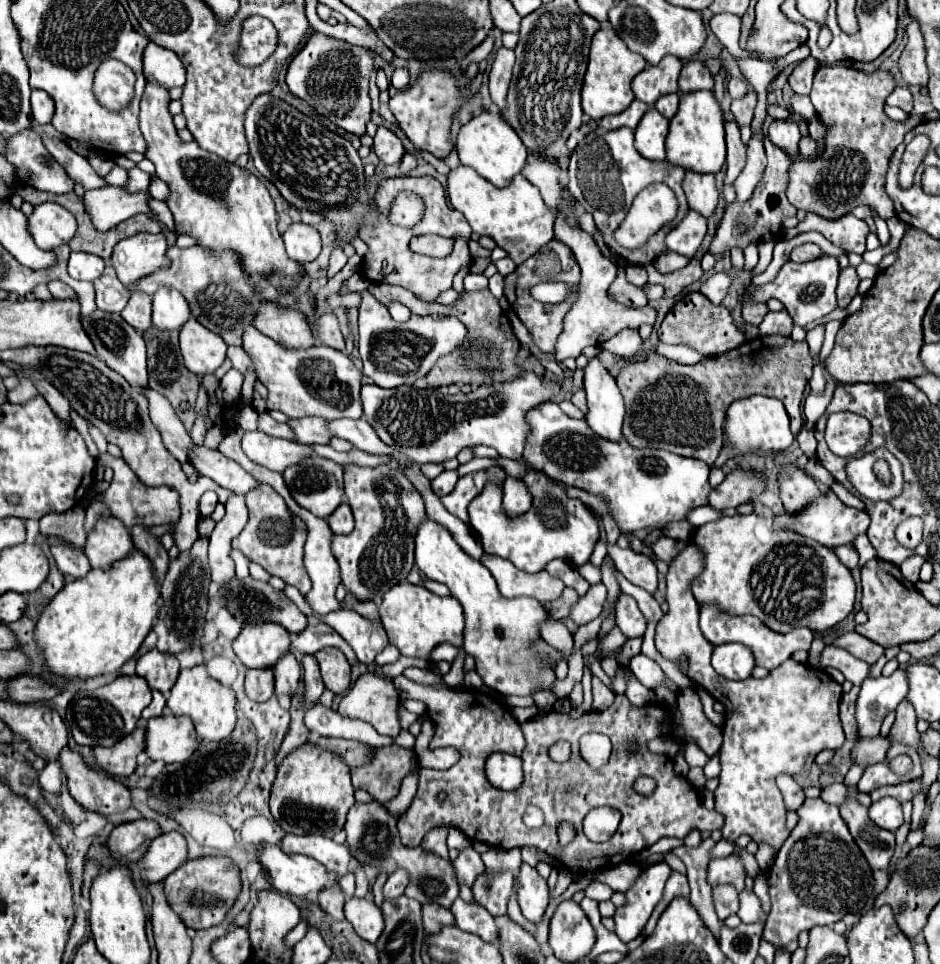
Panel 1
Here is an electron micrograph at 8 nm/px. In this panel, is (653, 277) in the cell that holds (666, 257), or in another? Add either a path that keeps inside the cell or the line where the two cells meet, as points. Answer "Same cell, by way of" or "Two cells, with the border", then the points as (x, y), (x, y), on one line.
Two cells, with the border (654, 265), (655, 269), (657, 269), (659, 273), (668, 274), (670, 272), (674, 272), (687, 266), (689, 264), (689, 261), (691, 261), (691, 258)

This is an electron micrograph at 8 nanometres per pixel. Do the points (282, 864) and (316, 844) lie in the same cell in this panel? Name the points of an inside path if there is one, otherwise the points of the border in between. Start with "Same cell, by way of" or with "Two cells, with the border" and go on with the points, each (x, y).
Two cells, with the border (278, 843), (283, 853), (287, 855), (303, 854), (311, 856), (319, 863), (322, 863), (329, 871), (334, 871), (339, 879)

